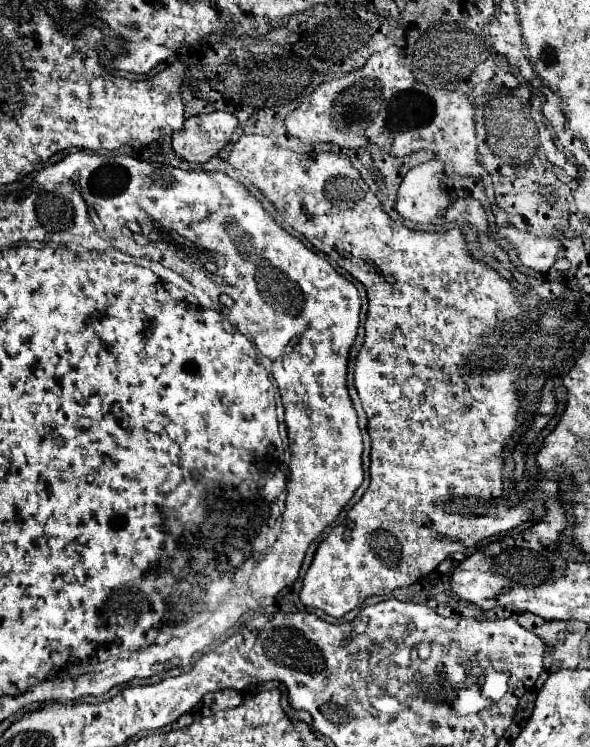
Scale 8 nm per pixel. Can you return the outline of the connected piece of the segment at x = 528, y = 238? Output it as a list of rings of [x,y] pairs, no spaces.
[[[492,206],[492,212],[496,216],[498,232],[504,234],[504,238],[518,252],[520,264],[524,264],[530,270],[546,274],[556,260],[556,254],[560,250],[560,240],[548,238],[548,236],[532,236],[532,234],[518,232],[506,222],[506,212],[502,208]]]

